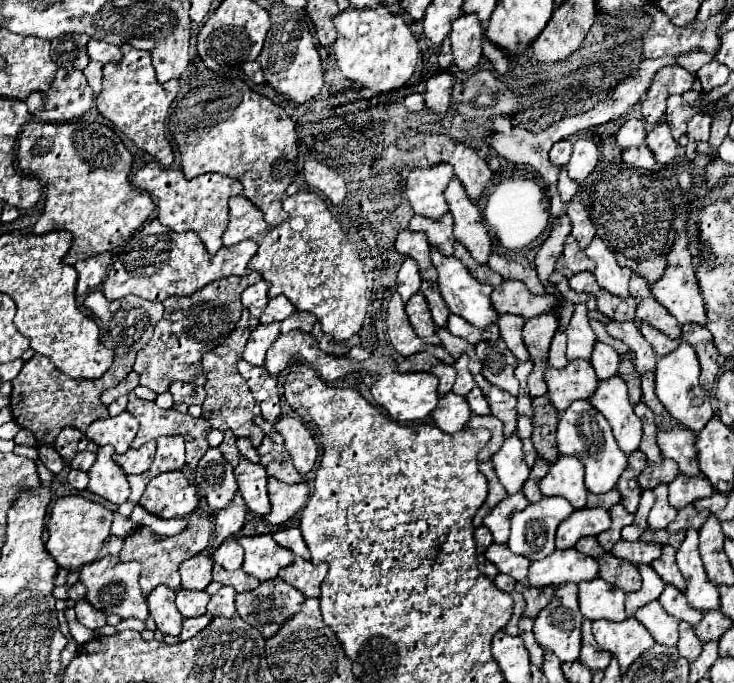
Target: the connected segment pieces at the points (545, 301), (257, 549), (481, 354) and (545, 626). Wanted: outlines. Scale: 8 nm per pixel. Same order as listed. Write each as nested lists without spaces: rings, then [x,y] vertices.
[[[504,280],[494,286],[490,300],[498,314],[520,314],[524,318],[538,316],[546,310],[550,312],[556,304],[556,296],[536,296],[518,280]]]
[[[270,534],[260,536],[242,536],[238,538],[240,546],[244,548],[244,564],[242,570],[252,574],[258,580],[270,580],[278,576],[282,566],[294,562],[294,554],[282,546],[278,546]]]
[[[504,340],[480,342],[476,344],[476,354],[482,360],[482,376],[490,384],[510,392],[512,396],[518,396],[520,384],[514,378],[514,366],[518,364],[518,360],[506,348],[506,342]]]
[[[566,582],[556,588],[550,604],[538,612],[538,618],[534,618],[534,636],[536,642],[542,648],[552,650],[560,662],[574,662],[580,654],[580,624],[582,614],[578,608],[578,588],[574,582]]]

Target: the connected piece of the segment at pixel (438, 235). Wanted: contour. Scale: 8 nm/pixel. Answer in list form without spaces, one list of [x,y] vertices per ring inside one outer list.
[[[446,212],[440,218],[428,218],[428,216],[418,216],[414,214],[408,226],[412,232],[422,230],[428,236],[430,246],[438,246],[442,254],[452,254],[454,252],[454,236],[452,236],[452,214]]]

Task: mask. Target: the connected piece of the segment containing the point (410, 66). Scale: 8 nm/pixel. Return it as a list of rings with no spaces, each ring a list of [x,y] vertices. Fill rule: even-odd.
[[[350,6],[348,10],[336,14],[332,22],[338,32],[332,50],[336,54],[336,62],[342,74],[348,80],[358,82],[360,86],[366,86],[374,92],[390,92],[408,82],[416,68],[420,50],[404,18],[392,14],[386,6],[376,8]]]

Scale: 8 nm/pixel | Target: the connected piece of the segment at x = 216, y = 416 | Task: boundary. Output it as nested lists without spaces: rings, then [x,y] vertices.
[[[244,310],[242,318],[238,320],[236,328],[230,332],[226,342],[202,356],[202,366],[204,366],[204,376],[206,376],[206,384],[204,384],[206,400],[202,404],[202,418],[206,418],[210,426],[216,430],[232,430],[236,436],[248,436],[258,444],[264,432],[256,428],[252,420],[260,416],[260,406],[256,404],[252,392],[248,390],[246,380],[238,374],[238,368],[236,368],[236,362],[242,358],[242,350],[244,350],[248,334],[250,334],[248,312]]]

